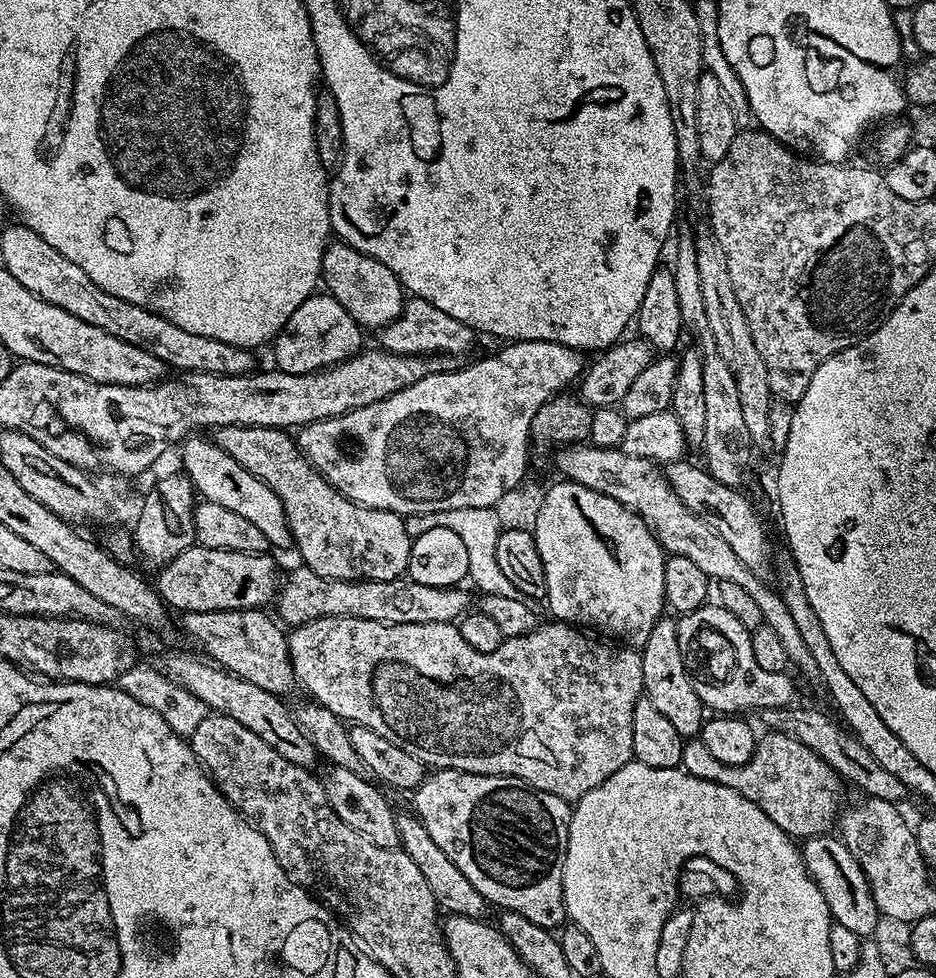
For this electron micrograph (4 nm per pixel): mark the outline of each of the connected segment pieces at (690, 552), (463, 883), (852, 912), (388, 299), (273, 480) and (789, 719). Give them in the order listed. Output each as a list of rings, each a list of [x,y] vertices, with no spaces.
[[[588,442],[569,444],[561,447],[557,452],[560,453],[556,456],[556,468],[561,472],[559,475],[563,479],[570,480],[573,484],[586,486],[590,490],[598,490],[598,494],[606,494],[610,498],[614,498],[614,502],[622,502],[622,506],[626,506],[631,512],[639,514],[646,522],[646,526],[650,526],[650,530],[656,535],[660,545],[664,547],[665,553],[691,558],[692,561],[698,562],[698,566],[708,575],[709,581],[738,582],[738,586],[742,586],[742,590],[746,590],[746,594],[750,594],[750,598],[754,598],[758,610],[762,610],[764,623],[770,626],[770,630],[775,630],[778,633],[778,638],[786,650],[789,665],[796,667],[797,664],[813,682],[819,681],[818,666],[810,655],[810,649],[806,647],[806,641],[802,639],[802,633],[799,632],[794,617],[791,616],[790,610],[786,610],[786,602],[782,602],[779,591],[775,587],[770,588],[769,583],[759,580],[754,574],[750,574],[750,570],[746,570],[746,566],[742,566],[742,558],[738,558],[738,554],[734,554],[730,542],[726,542],[726,538],[718,535],[709,524],[702,522],[702,518],[698,518],[698,514],[686,510],[686,506],[680,501],[678,494],[674,494],[674,490],[662,475],[661,465],[657,464],[655,460],[634,458],[623,452],[619,447],[598,448]]]
[[[411,811],[408,812],[396,812],[396,829],[400,835],[399,847],[406,854],[410,854],[414,866],[422,870],[422,878],[426,878],[426,883],[429,884],[430,894],[434,894],[437,909],[443,910],[449,916],[474,920],[487,917],[486,914],[490,911],[488,900],[482,898],[482,894],[478,894],[477,888],[466,879],[466,874],[462,874],[462,870],[458,870],[458,866],[454,866],[448,855],[434,843],[434,838],[430,838],[426,826],[422,826],[419,817]]]
[[[832,834],[807,837],[802,844],[804,867],[822,890],[822,898],[826,898],[826,906],[833,921],[846,926],[846,930],[854,930],[854,934],[862,938],[871,937],[868,935],[875,930],[876,923],[881,923],[882,920],[880,913],[876,911],[874,894],[854,854],[844,845],[843,839],[836,837],[835,840],[834,837]]]
[[[343,242],[329,243],[324,249],[322,266],[320,267],[322,284],[327,295],[332,296],[338,302],[342,302],[342,310],[350,314],[360,323],[361,329],[379,330],[386,327],[390,321],[396,320],[406,303],[406,293],[400,280],[382,262],[354,250]]]
[[[222,426],[215,429],[214,443],[230,454],[238,466],[246,466],[250,474],[257,476],[282,500],[292,543],[300,551],[303,567],[314,570],[327,580],[399,580],[407,573],[410,562],[413,533],[406,530],[404,517],[390,510],[378,510],[356,504],[346,498],[323,476],[308,458],[300,452],[300,445],[292,440],[283,428],[262,426]]]
[[[796,707],[762,708],[759,709],[758,716],[765,724],[763,726],[765,729],[786,734],[790,738],[802,742],[802,746],[814,750],[814,754],[818,754],[818,758],[826,761],[847,783],[849,780],[854,787],[861,788],[865,797],[895,805],[899,805],[900,800],[909,799],[908,788],[902,786],[902,782],[898,782],[897,776],[888,773],[887,770],[882,770],[882,766],[878,766],[878,762],[874,762],[870,750],[866,750],[866,746],[862,746],[862,742],[856,739],[851,732],[841,727],[835,719],[832,721],[820,708]]]

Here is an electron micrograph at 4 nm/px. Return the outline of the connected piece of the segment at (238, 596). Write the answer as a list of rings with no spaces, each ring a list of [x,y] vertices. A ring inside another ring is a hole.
[[[193,546],[182,550],[178,558],[163,565],[154,579],[160,599],[177,613],[213,612],[214,610],[263,609],[273,603],[278,591],[276,564],[271,555],[254,552],[235,552]]]

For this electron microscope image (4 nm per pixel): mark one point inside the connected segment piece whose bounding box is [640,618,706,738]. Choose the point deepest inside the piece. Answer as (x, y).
(666, 683)

